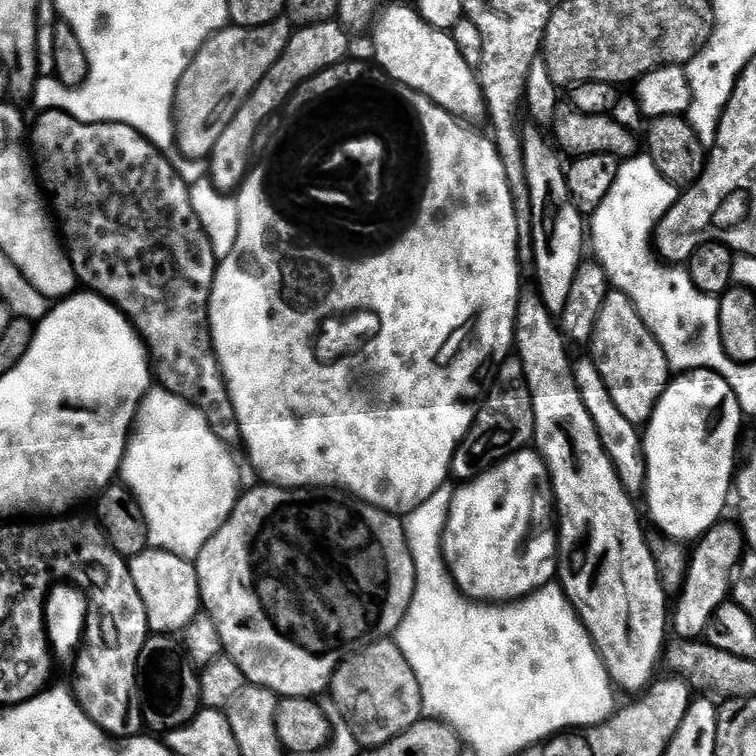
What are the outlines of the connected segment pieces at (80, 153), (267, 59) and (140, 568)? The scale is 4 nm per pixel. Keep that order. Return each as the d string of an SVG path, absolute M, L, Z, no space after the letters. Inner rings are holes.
M59 110L40 112L36 125L30 128L30 152L34 157L35 167L38 169L38 183L58 221L58 232L62 243L72 260L72 268L76 271L76 279L85 289L91 290L97 296L102 296L127 316L136 333L148 348L148 358L154 369L154 376L169 392L175 392L185 398L196 398L199 392L208 392L212 388L212 371L217 371L214 349L212 347L212 327L208 321L208 303L212 293L212 283L216 277L218 259L191 204L191 190L189 181L184 181L176 173L176 168L167 160L165 153L155 148L149 140L138 130L118 122L105 124L87 124Z
M287 18L257 28L229 26L214 33L200 47L176 87L175 147L180 148L182 155L192 160L211 157L218 138L222 138L222 130L234 122L234 114L238 114L278 58L282 58L282 50L286 50L293 31L294 25Z
M150 546L142 554L128 560L128 569L132 571L138 594L142 594L142 606L146 606L148 627L153 633L183 633L188 624L201 615L200 583L193 561Z

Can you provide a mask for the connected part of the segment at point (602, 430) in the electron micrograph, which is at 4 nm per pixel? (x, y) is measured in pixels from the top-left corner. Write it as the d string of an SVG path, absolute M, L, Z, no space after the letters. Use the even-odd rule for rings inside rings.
M591 358L577 359L574 364L578 390L582 394L582 402L586 402L586 410L590 410L590 418L594 418L594 426L602 438L602 446L616 468L618 478L629 496L636 498L647 489L648 471L644 461L644 445L637 425L626 422L618 406L614 406L614 398L610 398L610 390L606 390L606 382L602 382L602 374L598 374L596 362Z

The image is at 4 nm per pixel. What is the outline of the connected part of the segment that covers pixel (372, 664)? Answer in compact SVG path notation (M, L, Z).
M395 639L373 640L343 660L332 676L330 697L356 733L361 749L380 748L410 730L425 715L418 678Z

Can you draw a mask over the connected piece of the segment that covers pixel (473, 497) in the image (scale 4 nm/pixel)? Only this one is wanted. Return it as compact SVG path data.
M535 450L513 451L485 468L488 469L473 484L464 484L452 493L444 531L444 560L454 582L470 599L511 602L557 579L558 512L554 507L552 481L548 479L543 458Z

